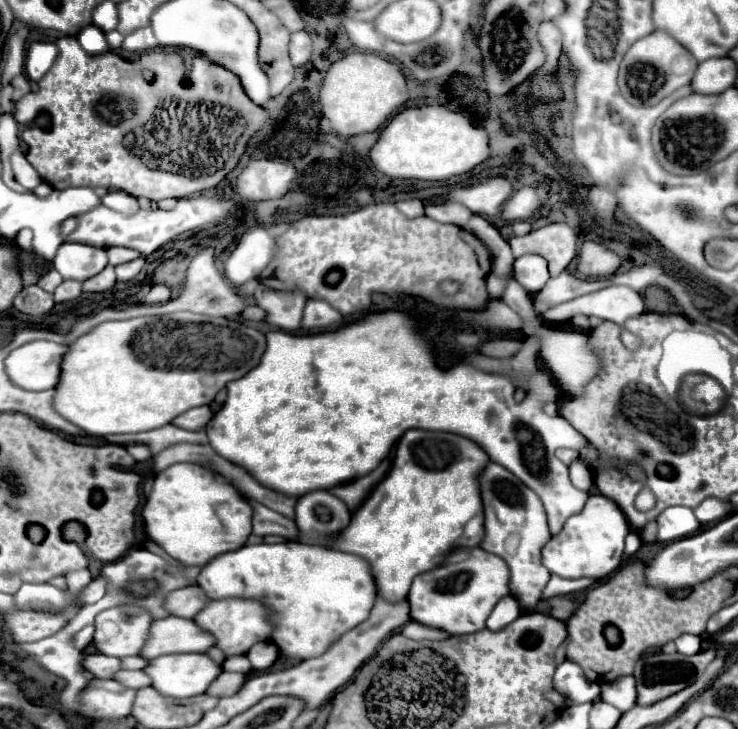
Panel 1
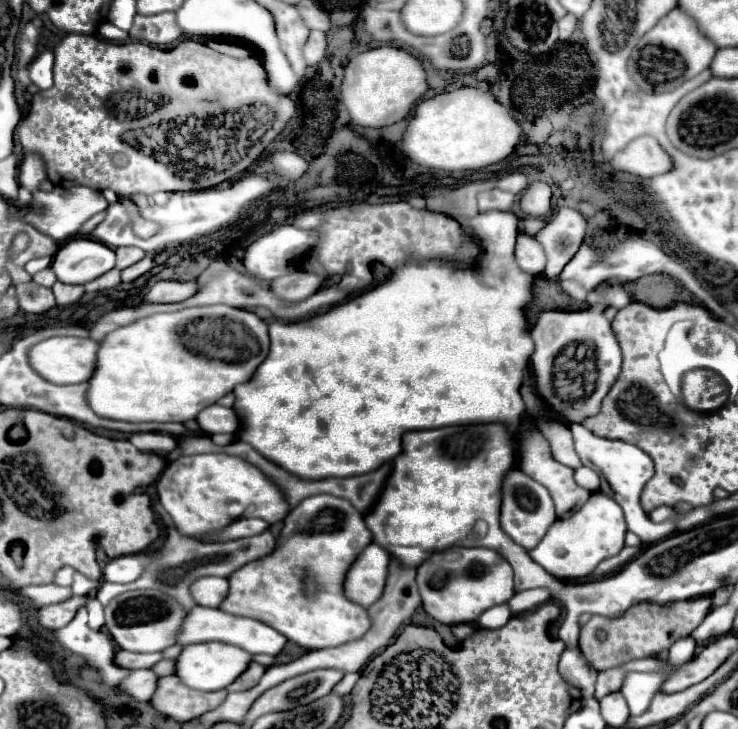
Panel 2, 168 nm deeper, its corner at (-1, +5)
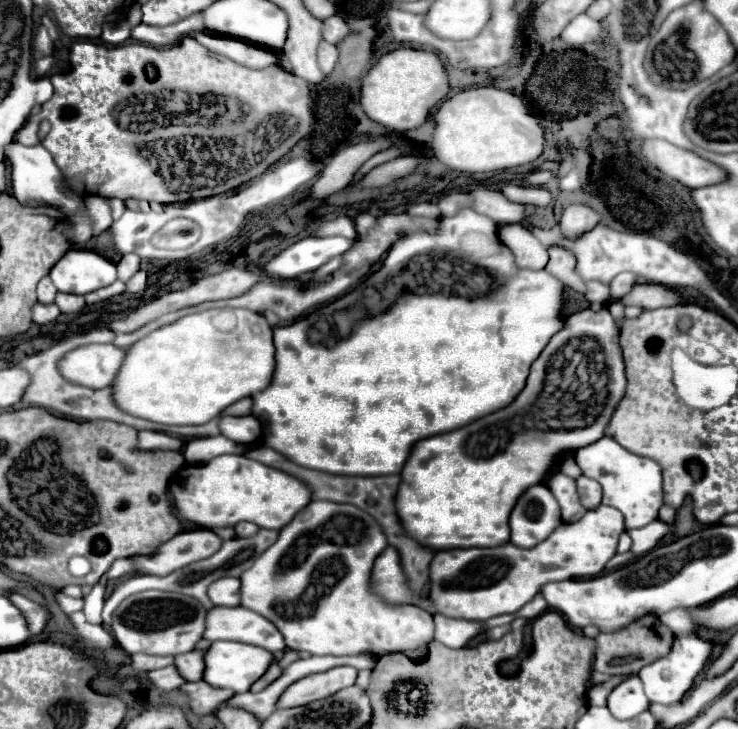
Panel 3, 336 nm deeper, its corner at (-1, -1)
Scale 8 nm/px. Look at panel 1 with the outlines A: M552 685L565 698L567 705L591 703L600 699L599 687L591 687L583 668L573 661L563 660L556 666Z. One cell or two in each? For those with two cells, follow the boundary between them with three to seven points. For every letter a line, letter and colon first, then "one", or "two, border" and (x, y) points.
A: one

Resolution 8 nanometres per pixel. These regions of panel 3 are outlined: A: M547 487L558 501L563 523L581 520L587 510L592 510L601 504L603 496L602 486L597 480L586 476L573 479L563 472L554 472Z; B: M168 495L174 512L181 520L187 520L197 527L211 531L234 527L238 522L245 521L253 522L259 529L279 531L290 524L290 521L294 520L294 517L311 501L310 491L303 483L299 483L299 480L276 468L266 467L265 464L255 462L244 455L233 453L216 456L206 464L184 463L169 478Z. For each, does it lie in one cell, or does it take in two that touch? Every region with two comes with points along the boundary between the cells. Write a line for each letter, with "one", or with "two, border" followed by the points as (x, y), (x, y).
A: two, border (575, 479), (578, 498), (587, 509)
B: one

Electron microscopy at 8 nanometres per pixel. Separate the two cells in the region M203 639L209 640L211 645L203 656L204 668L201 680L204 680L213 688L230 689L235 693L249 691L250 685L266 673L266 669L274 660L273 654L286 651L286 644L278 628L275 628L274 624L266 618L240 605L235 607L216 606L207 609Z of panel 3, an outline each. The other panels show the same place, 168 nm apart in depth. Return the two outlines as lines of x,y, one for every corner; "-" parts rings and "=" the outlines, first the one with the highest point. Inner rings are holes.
242,606
207,609
203,639
250,644
278,654
286,651
282,633
266,618
=
214,641
203,656
203,676
201,680
213,688
230,689
235,693
249,691
250,685
266,673
274,656
262,648
233,641

